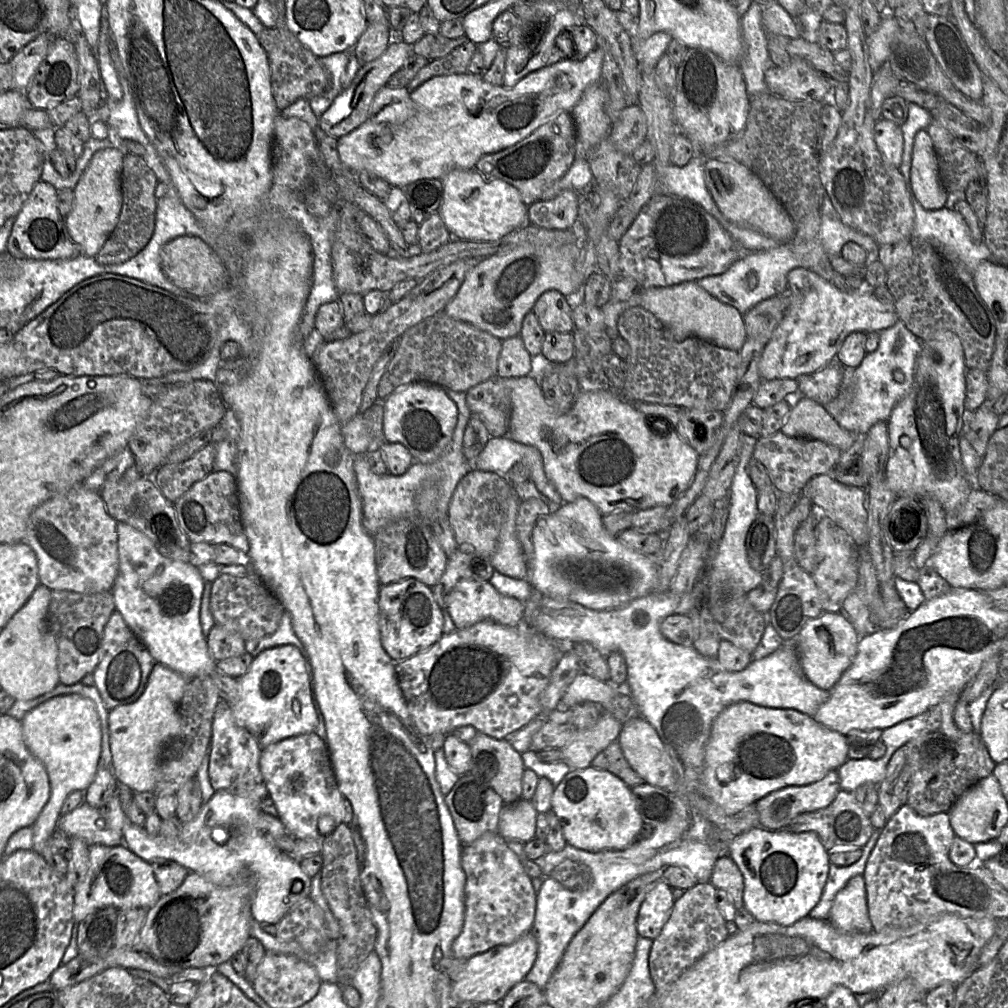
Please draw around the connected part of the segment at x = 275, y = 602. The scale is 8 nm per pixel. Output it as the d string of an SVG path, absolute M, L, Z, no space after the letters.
M254 571L242 577L220 574L212 584L210 609L215 624L233 629L244 641L260 639L273 634L286 613L282 603Z

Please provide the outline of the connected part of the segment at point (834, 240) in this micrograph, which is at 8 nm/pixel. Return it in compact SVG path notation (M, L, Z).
M827 192L820 210L819 236L823 249L830 258L841 254L842 247L849 241L861 245L871 257L878 257L879 245L876 241L844 223Z

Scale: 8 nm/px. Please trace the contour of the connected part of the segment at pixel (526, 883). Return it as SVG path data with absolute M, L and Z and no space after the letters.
M487 832L462 848L462 868L466 875L464 925L452 944L452 955L460 959L509 945L532 931L537 892L518 856L498 832Z

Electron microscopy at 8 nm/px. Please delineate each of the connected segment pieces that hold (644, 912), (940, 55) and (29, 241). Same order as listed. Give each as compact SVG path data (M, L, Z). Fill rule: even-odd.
M663 879L656 882L640 906L636 923L638 935L654 941L669 920L674 903L669 884Z
M929 14L925 39L940 68L953 85L967 97L973 100L981 100L984 94L984 75L953 18L951 16Z
M39 180L15 217L8 238L7 252L22 260L72 259L81 254L80 249L71 240L64 218L57 207L57 192L51 184Z

